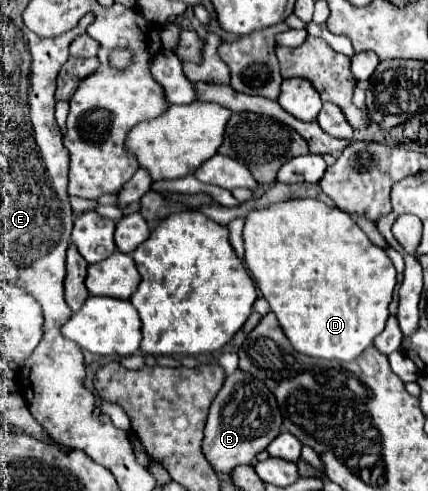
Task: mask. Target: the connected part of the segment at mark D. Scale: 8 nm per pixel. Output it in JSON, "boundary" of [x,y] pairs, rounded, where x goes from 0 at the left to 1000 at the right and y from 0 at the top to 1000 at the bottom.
{"boundary":[[[729,403],[640,411],[575,436],[565,485],[575,542],[701,721],[822,737],[897,672],[925,546],[808,432]]]}

